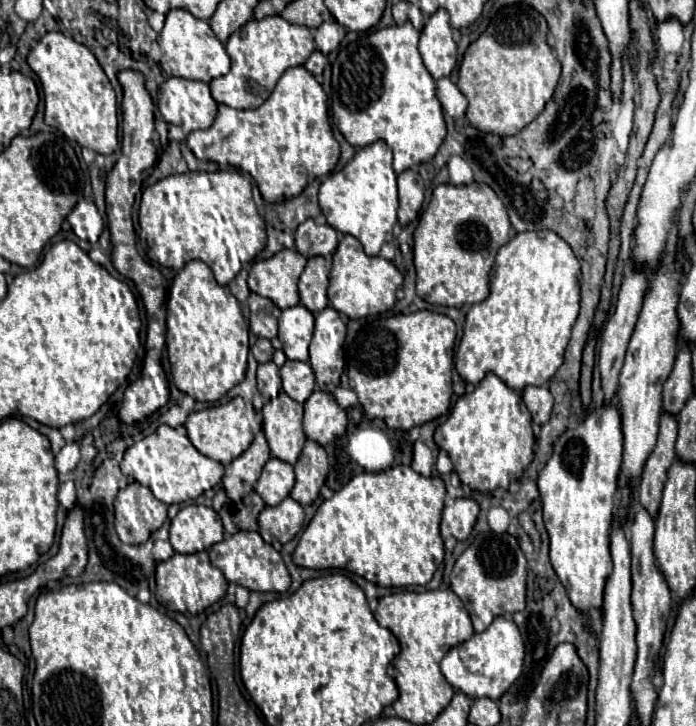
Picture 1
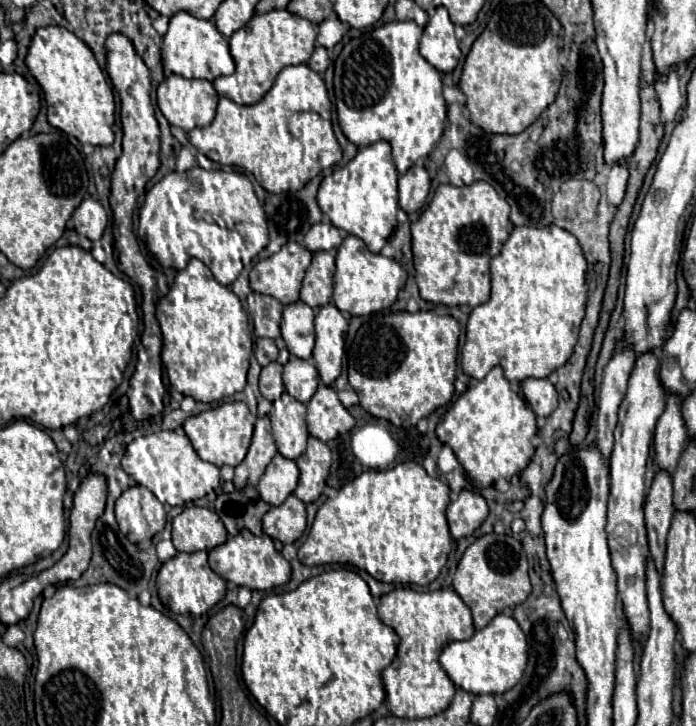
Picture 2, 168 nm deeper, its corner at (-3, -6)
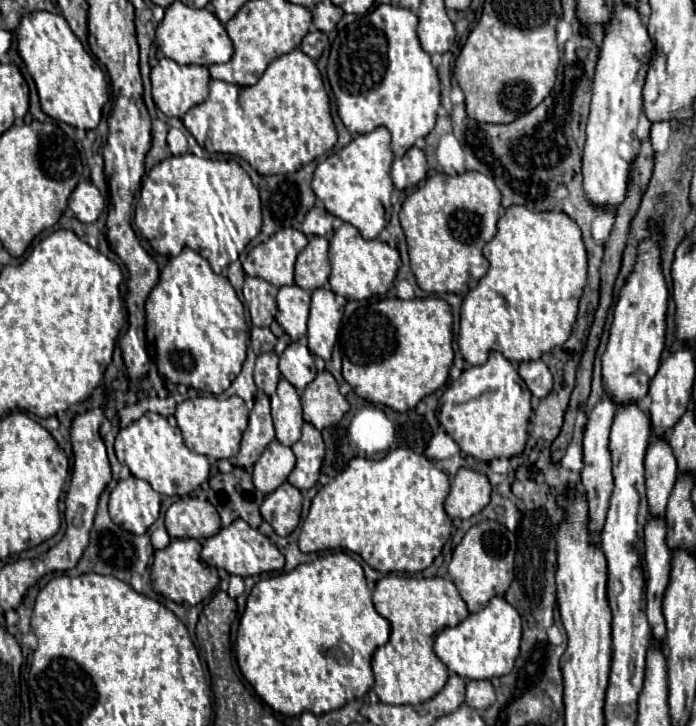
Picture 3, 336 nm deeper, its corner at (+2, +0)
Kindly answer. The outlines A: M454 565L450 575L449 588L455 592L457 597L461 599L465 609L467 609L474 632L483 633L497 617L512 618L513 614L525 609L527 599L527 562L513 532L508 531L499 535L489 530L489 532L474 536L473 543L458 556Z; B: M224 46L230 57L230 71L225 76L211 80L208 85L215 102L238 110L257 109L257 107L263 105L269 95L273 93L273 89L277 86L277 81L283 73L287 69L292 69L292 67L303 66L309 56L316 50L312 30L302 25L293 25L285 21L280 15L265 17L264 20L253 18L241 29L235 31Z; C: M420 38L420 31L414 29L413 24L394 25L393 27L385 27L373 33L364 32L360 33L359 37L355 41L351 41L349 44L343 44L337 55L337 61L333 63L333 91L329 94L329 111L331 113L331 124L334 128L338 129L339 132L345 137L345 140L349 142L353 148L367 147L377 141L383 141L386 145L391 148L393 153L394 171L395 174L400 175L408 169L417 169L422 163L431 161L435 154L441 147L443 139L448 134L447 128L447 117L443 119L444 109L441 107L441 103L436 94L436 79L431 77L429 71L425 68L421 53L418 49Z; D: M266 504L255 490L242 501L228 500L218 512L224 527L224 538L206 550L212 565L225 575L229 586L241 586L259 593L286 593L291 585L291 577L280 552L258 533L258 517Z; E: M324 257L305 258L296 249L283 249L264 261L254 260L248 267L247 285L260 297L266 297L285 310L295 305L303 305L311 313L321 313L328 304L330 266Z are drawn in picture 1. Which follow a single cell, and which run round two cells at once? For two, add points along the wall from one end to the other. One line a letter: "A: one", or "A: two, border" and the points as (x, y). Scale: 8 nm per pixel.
A: one
B: one
C: one
D: two, border (257, 532), (254, 530), (240, 530), (233, 534), (225, 535)
E: two, border (308, 259), (300, 273), (297, 286), (300, 303)

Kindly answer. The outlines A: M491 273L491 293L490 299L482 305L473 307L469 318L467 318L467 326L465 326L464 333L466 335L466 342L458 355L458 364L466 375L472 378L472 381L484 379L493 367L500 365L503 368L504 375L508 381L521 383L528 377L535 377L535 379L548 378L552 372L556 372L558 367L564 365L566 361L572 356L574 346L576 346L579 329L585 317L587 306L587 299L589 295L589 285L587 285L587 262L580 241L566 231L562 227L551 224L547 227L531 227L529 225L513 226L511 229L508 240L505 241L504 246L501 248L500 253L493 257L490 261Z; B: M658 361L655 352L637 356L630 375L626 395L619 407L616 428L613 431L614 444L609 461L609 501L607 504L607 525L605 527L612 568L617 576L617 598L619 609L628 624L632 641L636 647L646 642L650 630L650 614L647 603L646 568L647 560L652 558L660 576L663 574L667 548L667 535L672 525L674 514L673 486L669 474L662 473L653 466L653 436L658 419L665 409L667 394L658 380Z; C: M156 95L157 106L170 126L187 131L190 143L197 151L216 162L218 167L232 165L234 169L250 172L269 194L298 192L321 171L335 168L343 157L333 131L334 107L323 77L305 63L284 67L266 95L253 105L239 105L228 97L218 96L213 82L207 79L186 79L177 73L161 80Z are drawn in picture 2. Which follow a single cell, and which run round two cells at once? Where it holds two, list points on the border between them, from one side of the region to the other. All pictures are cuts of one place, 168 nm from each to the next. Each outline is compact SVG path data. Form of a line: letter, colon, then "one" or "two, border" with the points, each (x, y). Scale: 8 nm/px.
A: one
B: two, border (657, 470), (649, 486), (643, 507), (649, 557)
C: two, border (219, 96), (211, 121), (205, 126), (196, 126), (187, 132)

